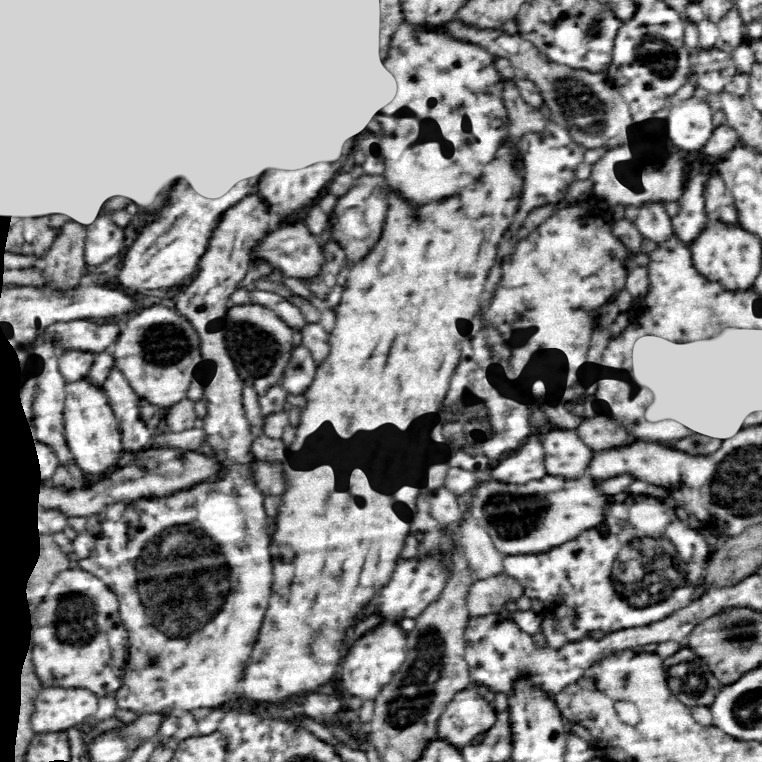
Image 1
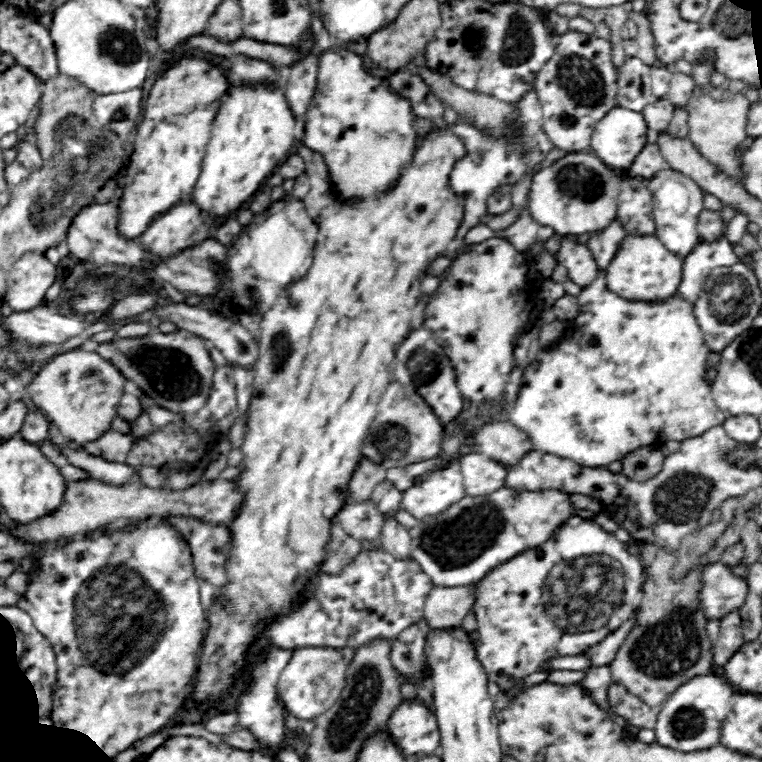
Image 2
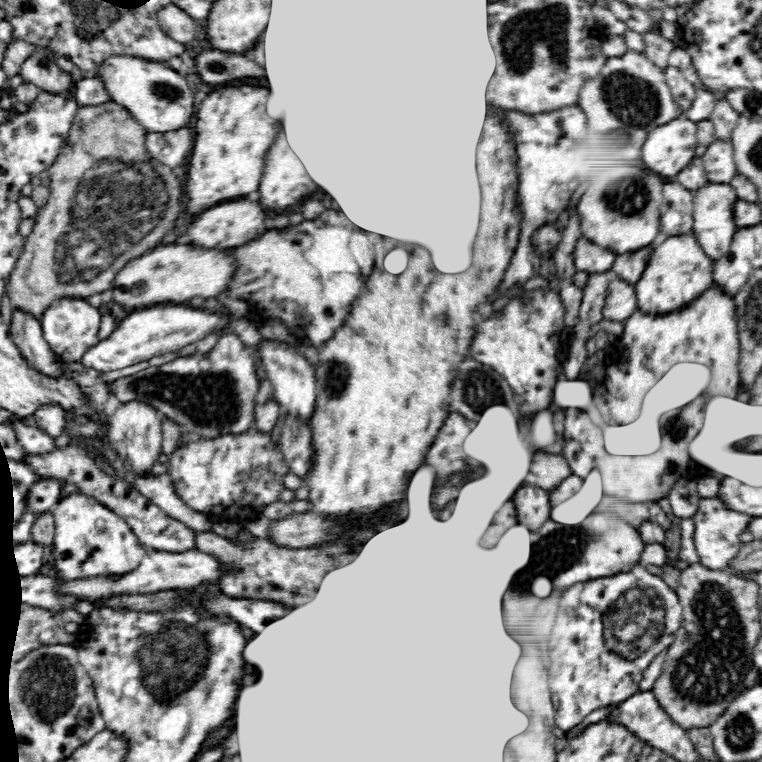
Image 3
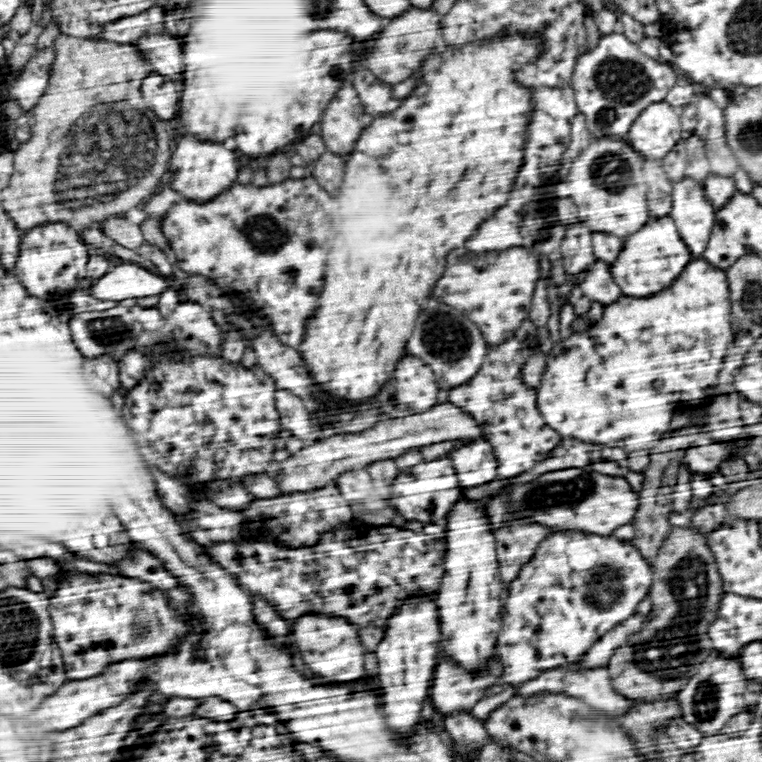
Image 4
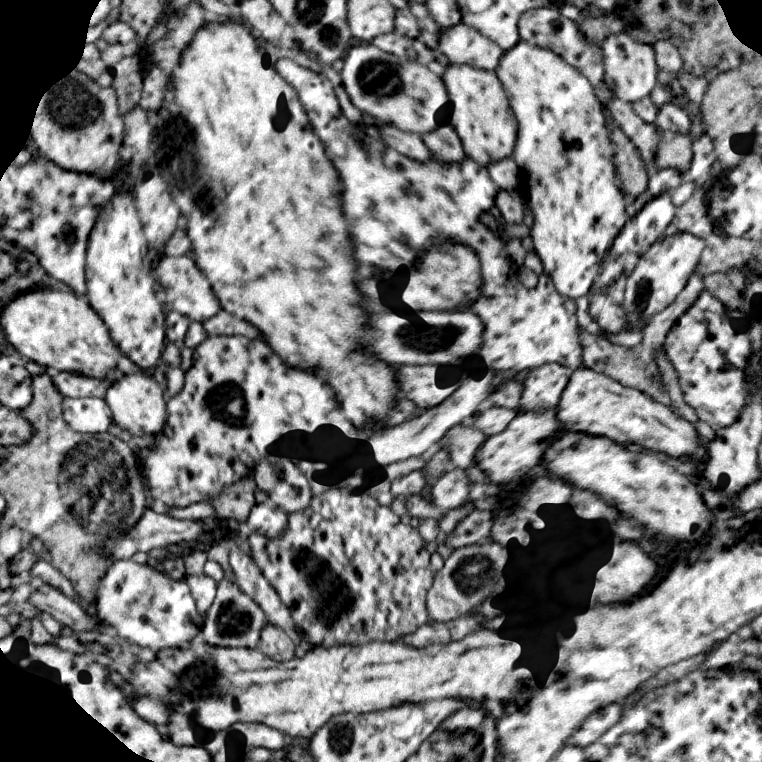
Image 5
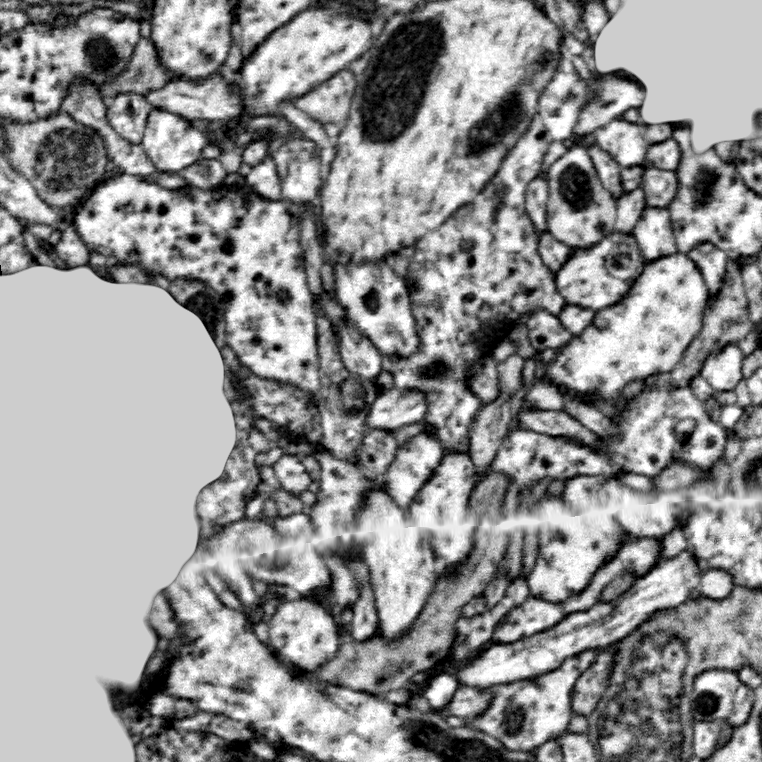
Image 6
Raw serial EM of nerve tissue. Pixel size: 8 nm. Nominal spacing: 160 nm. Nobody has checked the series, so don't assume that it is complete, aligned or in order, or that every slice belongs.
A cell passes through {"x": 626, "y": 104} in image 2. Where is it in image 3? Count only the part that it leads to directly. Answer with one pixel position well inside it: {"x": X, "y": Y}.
{"x": 684, "y": 93}

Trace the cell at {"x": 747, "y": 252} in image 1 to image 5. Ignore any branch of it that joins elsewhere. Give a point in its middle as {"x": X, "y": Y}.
{"x": 481, "y": 114}

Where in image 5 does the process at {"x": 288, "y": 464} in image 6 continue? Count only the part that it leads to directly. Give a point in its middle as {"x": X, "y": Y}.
{"x": 452, "y": 489}

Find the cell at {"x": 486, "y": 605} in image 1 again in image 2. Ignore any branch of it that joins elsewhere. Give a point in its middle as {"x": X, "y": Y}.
{"x": 444, "y": 610}

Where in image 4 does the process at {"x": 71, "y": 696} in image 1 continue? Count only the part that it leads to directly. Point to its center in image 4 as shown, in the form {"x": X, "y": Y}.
{"x": 227, "y": 657}

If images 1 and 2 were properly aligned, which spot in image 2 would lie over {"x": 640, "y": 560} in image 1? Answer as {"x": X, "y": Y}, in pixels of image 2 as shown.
{"x": 574, "y": 581}

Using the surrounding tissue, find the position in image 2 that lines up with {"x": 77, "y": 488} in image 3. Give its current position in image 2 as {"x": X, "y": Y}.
{"x": 14, "y": 447}

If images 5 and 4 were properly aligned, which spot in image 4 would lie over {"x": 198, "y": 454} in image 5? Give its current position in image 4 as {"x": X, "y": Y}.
{"x": 200, "y": 227}

